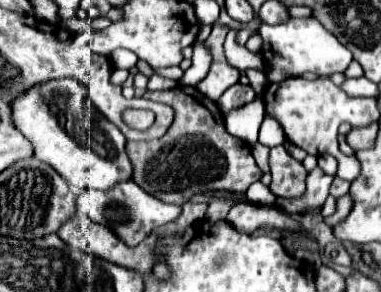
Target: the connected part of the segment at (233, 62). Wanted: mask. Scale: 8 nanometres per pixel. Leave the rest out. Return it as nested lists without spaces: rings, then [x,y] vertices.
[[[229,31],[227,37],[225,37],[223,49],[225,49],[225,59],[227,59],[227,63],[229,63],[231,67],[239,69],[239,71],[245,71],[245,69],[249,69],[249,67],[265,69],[263,57],[251,53],[251,51],[249,51],[247,47],[243,47],[243,45],[239,45],[239,43],[235,41],[235,35],[237,35],[237,31]]]

